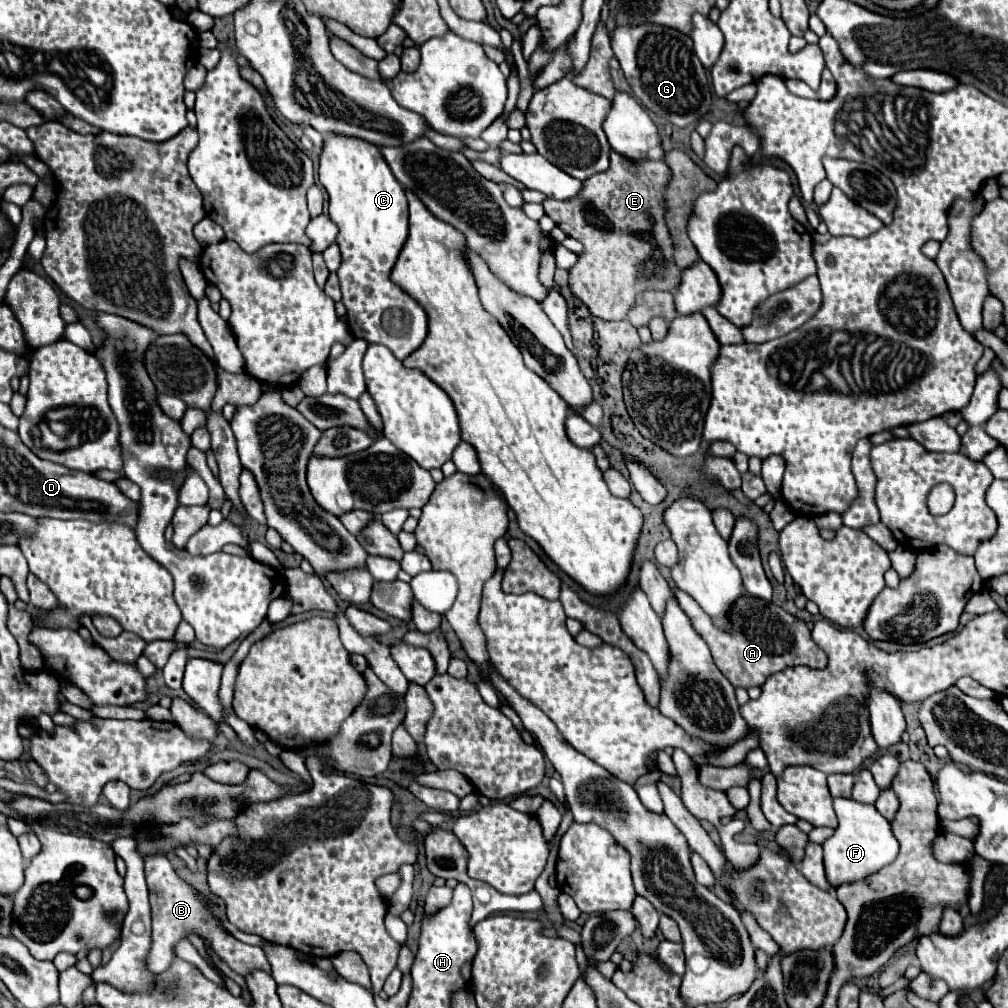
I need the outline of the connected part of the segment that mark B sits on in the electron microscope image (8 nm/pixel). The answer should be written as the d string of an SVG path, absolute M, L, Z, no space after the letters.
M146 856L144 858L144 870L146 870L146 882L148 882L148 892L150 892L150 908L152 908L152 946L150 946L150 954L146 956L146 968L152 974L160 974L160 972L168 970L170 962L174 960L174 950L172 950L174 944L178 940L186 938L188 932L194 932L200 938L204 938L214 948L214 952L240 976L246 976L256 968L270 972L268 960L266 960L262 948L260 946L248 946L248 944L236 940L234 936L230 936L220 926L218 918L214 918L210 914L210 910L204 904L204 898L174 872L174 868L166 856Z

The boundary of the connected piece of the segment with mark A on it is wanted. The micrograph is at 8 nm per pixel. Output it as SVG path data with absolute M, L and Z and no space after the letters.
M676 590L676 598L680 602L680 608L692 620L696 632L708 642L716 666L736 688L738 686L740 688L762 686L768 676L772 676L788 666L804 664L810 668L826 668L826 664L828 664L826 654L812 640L812 634L810 634L806 622L784 612L782 608L778 608L772 602L764 602L764 600L752 598L752 596L740 598L730 614L732 632L724 632L712 624L708 614L686 592Z

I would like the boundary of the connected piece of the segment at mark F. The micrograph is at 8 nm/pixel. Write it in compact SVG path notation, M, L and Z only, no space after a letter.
M834 798L834 810L838 816L838 828L822 844L826 874L834 886L862 880L898 856L898 842L890 822L872 804L860 804L852 798Z

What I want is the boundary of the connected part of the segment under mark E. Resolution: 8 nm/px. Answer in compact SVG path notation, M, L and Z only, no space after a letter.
M610 150L608 172L586 178L576 200L546 198L542 202L544 212L556 226L584 246L578 262L568 270L568 286L594 316L602 320L624 320L636 294L646 288L676 292L680 286L682 270L672 264L674 248L664 224L664 186L668 178L670 168L662 160L634 162Z

